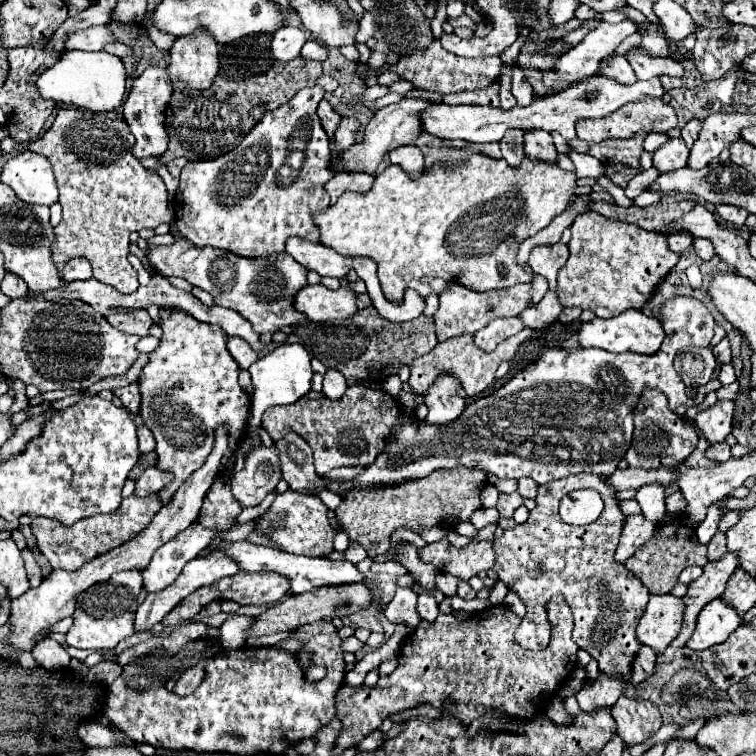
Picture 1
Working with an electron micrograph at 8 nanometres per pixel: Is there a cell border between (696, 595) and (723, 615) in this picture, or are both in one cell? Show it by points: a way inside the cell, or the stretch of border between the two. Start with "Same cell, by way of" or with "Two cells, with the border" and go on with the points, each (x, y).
Two cells, with the border (686, 646), (691, 636), (695, 633), (696, 619), (699, 618), (700, 611), (709, 602), (721, 597)

